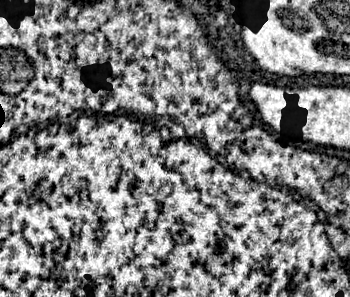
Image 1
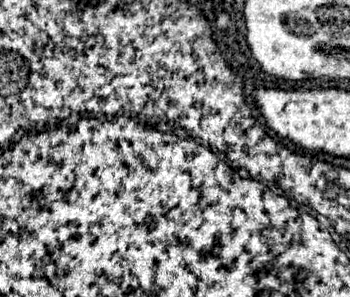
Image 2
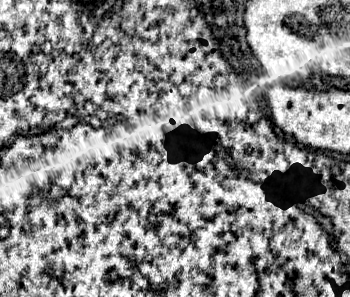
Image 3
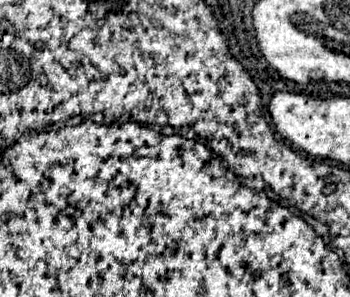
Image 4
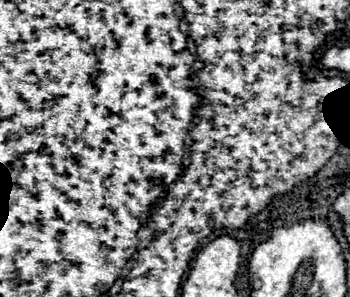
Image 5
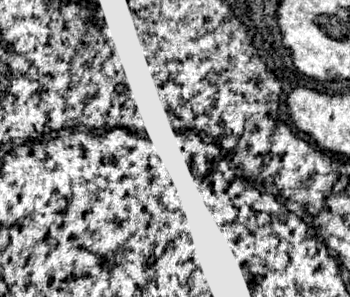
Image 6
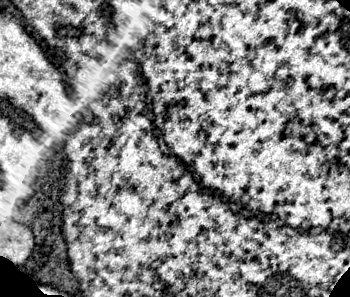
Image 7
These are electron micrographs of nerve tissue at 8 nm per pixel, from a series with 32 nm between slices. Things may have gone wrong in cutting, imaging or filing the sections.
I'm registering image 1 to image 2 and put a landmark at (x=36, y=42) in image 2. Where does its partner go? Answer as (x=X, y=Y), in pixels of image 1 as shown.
(x=38, y=41)

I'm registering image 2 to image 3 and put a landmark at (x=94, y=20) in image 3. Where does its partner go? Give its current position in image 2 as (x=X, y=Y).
(x=96, y=19)

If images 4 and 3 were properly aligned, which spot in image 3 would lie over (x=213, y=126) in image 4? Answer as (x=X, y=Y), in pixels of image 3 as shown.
(x=216, y=125)

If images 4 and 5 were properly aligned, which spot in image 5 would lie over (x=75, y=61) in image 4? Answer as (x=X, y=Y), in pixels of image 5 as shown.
(x=255, y=40)

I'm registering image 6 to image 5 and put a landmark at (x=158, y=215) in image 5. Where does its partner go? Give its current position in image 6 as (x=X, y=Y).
(x=248, y=166)

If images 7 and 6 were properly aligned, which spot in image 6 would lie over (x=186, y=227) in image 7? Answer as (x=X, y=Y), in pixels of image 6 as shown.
(x=113, y=88)

